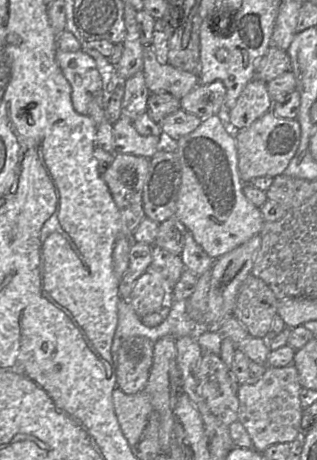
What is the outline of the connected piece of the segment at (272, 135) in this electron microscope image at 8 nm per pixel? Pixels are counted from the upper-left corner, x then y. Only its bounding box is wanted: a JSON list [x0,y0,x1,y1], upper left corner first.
[234,110,301,184]

